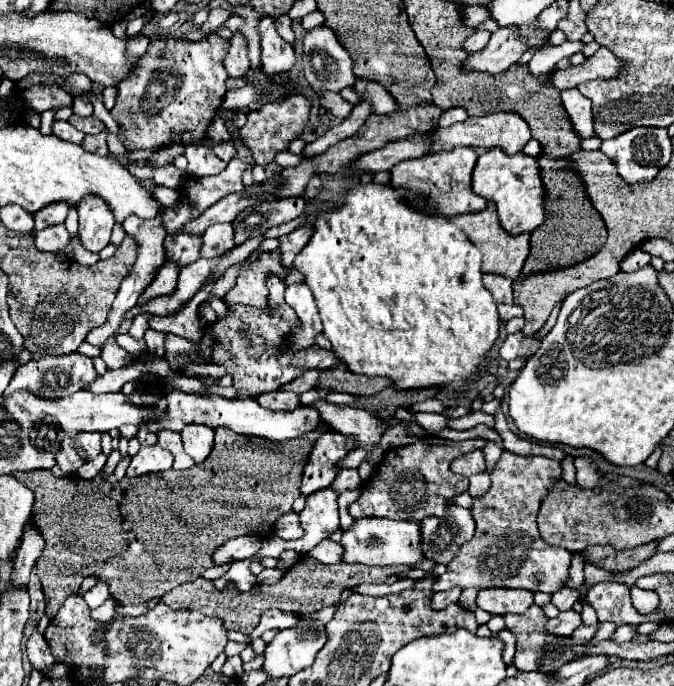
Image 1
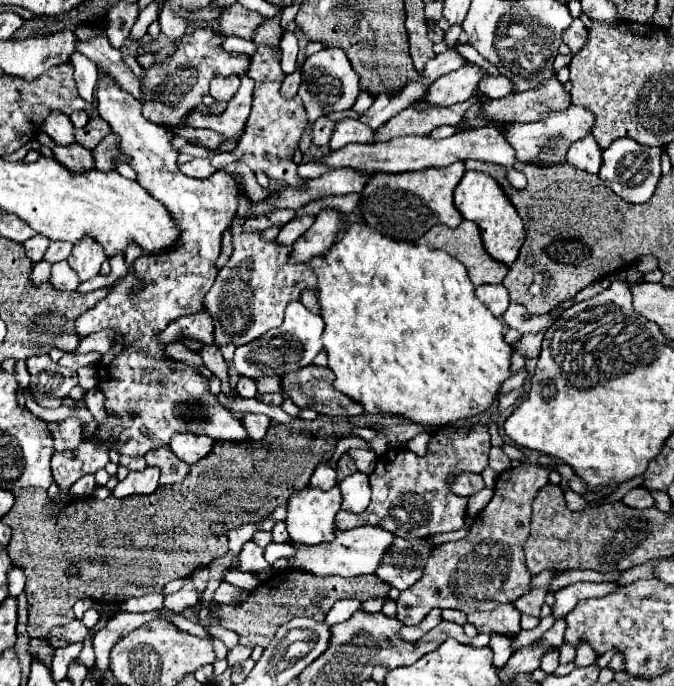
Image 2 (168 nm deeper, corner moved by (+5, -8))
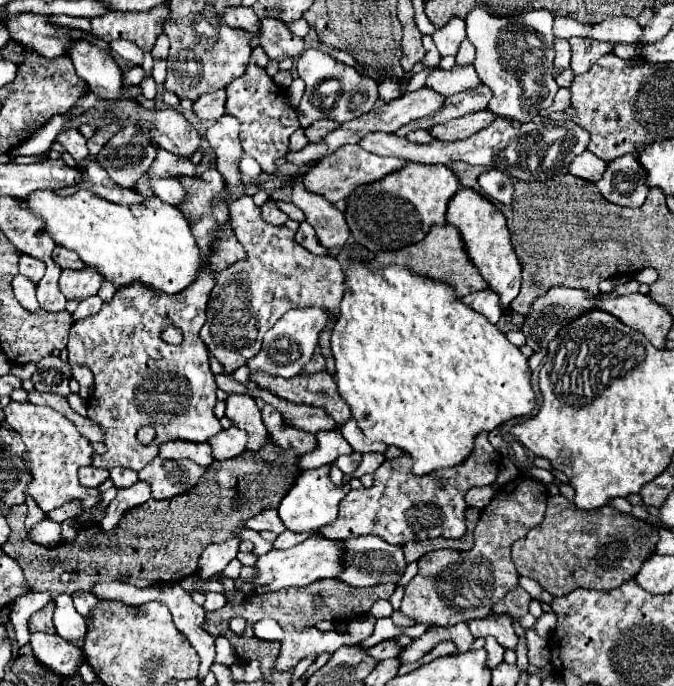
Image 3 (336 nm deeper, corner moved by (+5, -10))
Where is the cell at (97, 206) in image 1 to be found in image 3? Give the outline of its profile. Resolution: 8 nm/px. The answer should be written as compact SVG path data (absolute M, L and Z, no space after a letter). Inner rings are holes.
M85 266L81 270L63 270L59 278L59 288L67 300L85 300L87 296L97 294L101 280L101 274L97 274L91 266Z

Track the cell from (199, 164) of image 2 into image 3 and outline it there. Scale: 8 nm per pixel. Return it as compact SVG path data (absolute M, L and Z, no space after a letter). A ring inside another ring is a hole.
M159 148L155 162L149 168L149 174L155 178L169 178L175 174L183 174L183 176L197 176L197 164L193 164L187 158L177 158L177 154L167 152L163 148Z

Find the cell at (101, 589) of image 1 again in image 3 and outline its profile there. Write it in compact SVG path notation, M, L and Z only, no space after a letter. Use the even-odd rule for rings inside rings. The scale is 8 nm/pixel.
M59 596L55 598L55 630L61 638L71 640L75 646L83 644L83 638L87 634L87 626L83 616L75 610L71 596Z

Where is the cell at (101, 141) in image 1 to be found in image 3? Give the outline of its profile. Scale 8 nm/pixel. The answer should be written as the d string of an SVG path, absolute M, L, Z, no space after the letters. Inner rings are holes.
M137 126L121 128L97 154L97 162L109 172L113 182L123 188L135 188L135 182L155 160L157 150Z

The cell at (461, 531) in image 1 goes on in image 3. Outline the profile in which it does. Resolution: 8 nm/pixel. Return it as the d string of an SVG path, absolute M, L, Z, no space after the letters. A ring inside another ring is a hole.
M357 536L345 540L345 570L337 576L349 586L377 586L385 582L399 584L403 572L407 568L407 560L401 546L393 546L377 536Z

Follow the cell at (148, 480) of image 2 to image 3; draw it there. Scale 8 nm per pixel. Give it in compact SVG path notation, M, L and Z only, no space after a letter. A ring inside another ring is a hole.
M139 480L139 482L135 482L133 486L125 488L125 490L119 490L117 496L115 496L115 500L107 506L105 518L99 522L101 528L105 528L107 532L113 532L115 526L117 526L117 522L119 522L119 518L121 518L127 510L131 510L131 508L135 508L135 506L141 506L141 504L147 502L149 498L151 498L149 482L141 482L141 480Z

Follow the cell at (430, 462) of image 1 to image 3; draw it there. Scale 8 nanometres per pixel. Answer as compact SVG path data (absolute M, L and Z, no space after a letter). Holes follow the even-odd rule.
M477 434L477 438L473 440L473 454L469 456L467 462L461 462L461 466L435 470L433 474L425 474L425 476L415 476L411 466L413 466L413 458L409 458L407 454L393 458L393 460L385 460L375 470L375 484L371 488L351 490L339 506L337 520L331 522L329 526L323 526L323 530L319 530L319 532L331 540L345 540L345 538L363 536L363 534L377 534L383 540L387 540L389 544L399 544L399 546L403 546L405 542L411 542L411 540L425 540L425 538L435 538L435 536L461 538L465 534L465 516L463 516L463 512L467 508L465 492L473 486L485 486L485 484L495 482L497 468L499 468L499 454L489 444L487 434Z

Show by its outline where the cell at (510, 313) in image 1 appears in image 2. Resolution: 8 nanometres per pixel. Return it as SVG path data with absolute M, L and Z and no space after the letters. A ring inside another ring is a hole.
M509 304L509 308L503 314L503 320L509 328L519 330L521 334L539 334L539 332L547 332L549 328L553 328L553 324L561 318L561 312L547 312L545 316L533 316L527 308L523 308L521 304Z

